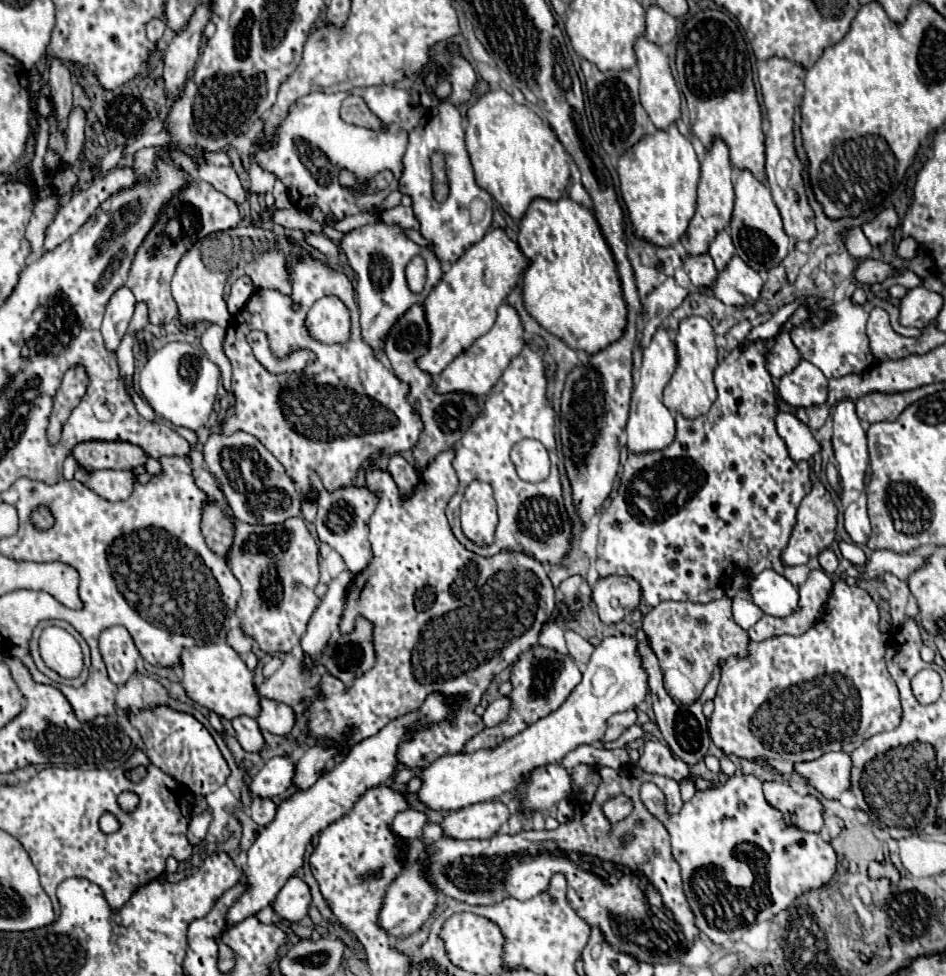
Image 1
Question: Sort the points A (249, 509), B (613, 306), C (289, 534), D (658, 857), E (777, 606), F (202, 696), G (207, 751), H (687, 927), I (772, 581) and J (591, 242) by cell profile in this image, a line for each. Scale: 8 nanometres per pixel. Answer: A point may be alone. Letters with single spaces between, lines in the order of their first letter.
A
B J
C
D H
E I
F
G

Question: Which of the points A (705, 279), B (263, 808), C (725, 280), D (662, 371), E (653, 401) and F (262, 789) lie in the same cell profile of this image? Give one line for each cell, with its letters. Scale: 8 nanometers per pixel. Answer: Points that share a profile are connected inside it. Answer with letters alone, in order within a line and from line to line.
A
B
C
D E
F

